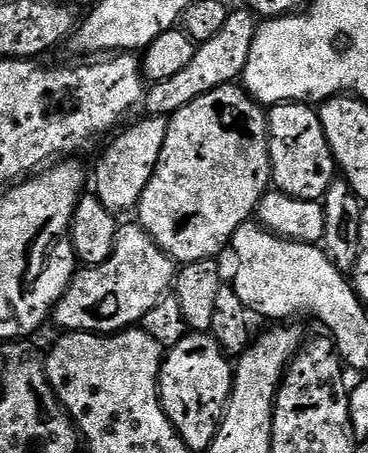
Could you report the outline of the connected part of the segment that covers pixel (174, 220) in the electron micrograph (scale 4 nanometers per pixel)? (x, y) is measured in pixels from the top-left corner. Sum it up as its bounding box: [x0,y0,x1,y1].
[136,84,271,264]

